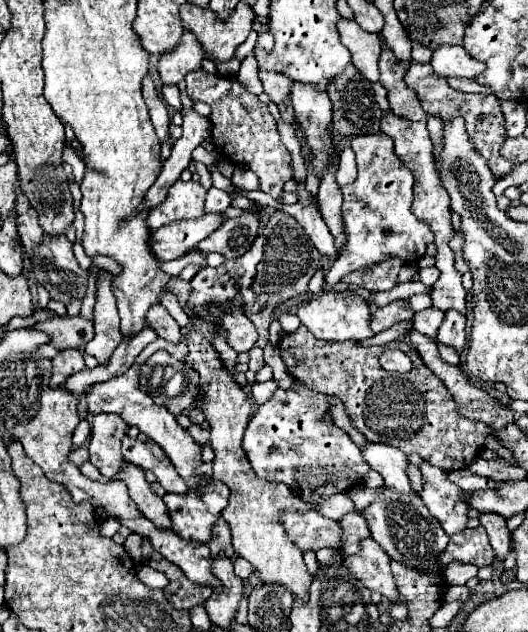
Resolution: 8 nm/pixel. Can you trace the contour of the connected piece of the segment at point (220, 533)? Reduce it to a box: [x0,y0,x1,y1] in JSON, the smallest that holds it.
[207,519,235,557]

